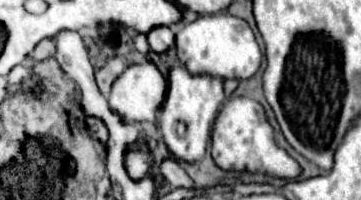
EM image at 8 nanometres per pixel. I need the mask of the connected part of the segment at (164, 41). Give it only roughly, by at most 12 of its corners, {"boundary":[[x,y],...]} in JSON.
{"boundary":[[153,27],[147,41],[155,53],[175,45],[169,27]]}

